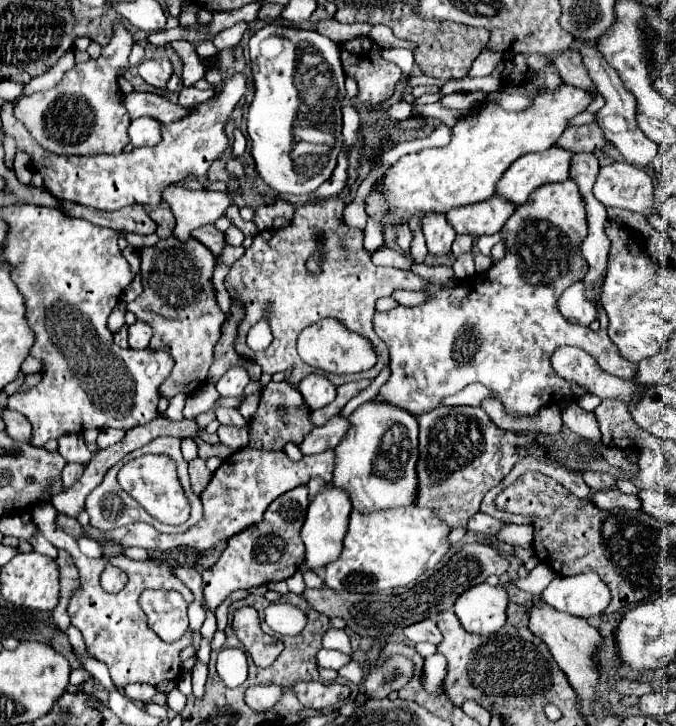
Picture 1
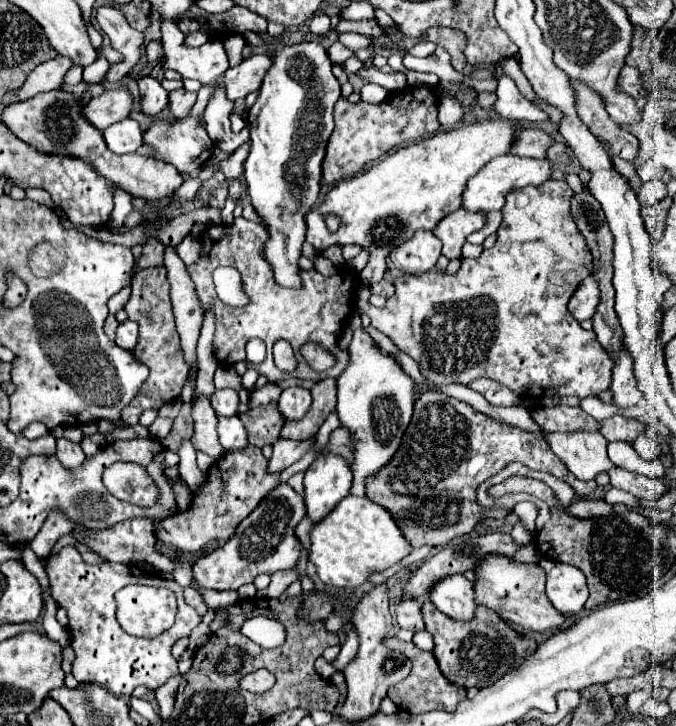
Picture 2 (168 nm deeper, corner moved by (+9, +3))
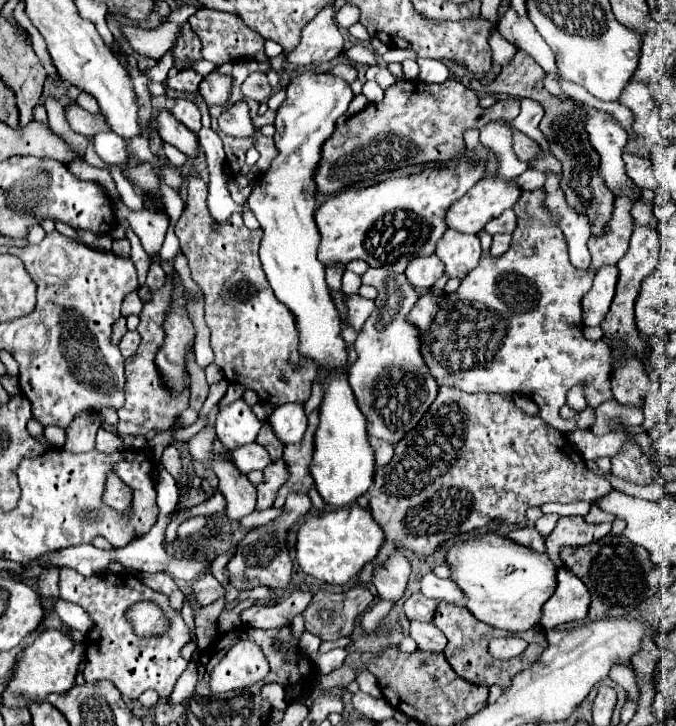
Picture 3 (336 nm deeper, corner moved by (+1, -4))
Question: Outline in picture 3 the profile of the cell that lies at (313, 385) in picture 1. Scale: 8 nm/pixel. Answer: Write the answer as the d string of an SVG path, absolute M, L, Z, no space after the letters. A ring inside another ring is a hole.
M288 403L288 405L280 405L274 409L274 413L268 419L274 435L284 443L300 443L304 431L306 431L306 423L308 417L304 413L304 407L298 403Z

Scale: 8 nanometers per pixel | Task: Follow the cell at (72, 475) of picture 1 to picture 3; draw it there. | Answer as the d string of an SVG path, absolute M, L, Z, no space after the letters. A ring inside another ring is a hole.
M82 411L64 431L64 449L70 453L86 453L94 449L94 437L100 427L100 417L96 411Z

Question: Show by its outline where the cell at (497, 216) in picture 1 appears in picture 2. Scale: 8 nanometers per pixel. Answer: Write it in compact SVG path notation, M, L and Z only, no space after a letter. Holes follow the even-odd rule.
M458 208L456 212L450 212L436 224L434 234L442 240L442 254L448 256L450 260L460 258L460 250L466 242L466 238L472 232L478 232L486 224L486 214L484 212L468 212L466 208Z

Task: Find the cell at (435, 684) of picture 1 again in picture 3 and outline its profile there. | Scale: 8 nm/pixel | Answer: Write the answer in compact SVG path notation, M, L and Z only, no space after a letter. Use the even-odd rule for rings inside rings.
M410 621L410 637L418 643L418 649L422 651L434 651L440 653L446 647L446 637L434 623L418 623Z

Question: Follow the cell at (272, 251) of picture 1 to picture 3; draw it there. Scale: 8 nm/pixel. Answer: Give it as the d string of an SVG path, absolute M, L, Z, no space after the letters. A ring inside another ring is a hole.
M190 177L186 189L188 201L174 231L180 239L180 251L188 259L192 279L200 285L206 299L204 317L210 327L210 347L214 349L216 365L230 383L256 391L262 401L268 401L274 407L308 401L316 367L312 367L310 361L300 363L304 359L298 355L294 317L288 307L276 299L258 261L258 239L262 239L262 229L248 229L240 213L232 213L226 223L218 223L210 217L206 203L208 185L204 179Z

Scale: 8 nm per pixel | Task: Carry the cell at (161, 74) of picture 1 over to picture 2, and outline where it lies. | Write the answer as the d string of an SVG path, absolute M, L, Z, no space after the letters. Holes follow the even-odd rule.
M142 76L138 80L138 88L142 94L142 112L158 114L168 106L168 92L154 76Z

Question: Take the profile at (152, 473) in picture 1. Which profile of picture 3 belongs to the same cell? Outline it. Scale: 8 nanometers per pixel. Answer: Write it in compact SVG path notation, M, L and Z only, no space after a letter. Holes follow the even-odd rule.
M110 471L104 483L104 505L112 507L118 513L130 513L132 511L132 489L124 485L124 481Z

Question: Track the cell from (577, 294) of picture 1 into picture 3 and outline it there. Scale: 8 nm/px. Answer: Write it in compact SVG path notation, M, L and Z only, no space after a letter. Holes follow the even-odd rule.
M604 265L596 271L592 289L582 299L582 321L584 325L598 325L604 315L608 313L608 307L614 297L614 287L618 281L618 267L616 265Z

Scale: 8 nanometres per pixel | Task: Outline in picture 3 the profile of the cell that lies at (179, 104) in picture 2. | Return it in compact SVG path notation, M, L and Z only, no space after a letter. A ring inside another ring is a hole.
M176 99L174 107L172 107L172 115L182 123L186 125L190 131L198 133L202 129L202 123L200 123L200 109L196 107L194 101L190 99Z

